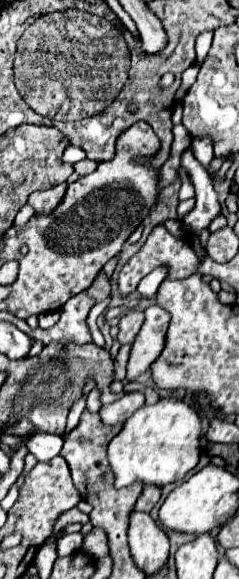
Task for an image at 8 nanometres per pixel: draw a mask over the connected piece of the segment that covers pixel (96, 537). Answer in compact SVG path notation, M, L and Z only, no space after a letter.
M92 528L84 540L82 540L82 548L84 554L92 556L92 558L100 558L108 554L108 540L106 540L106 532L102 532L102 528Z

